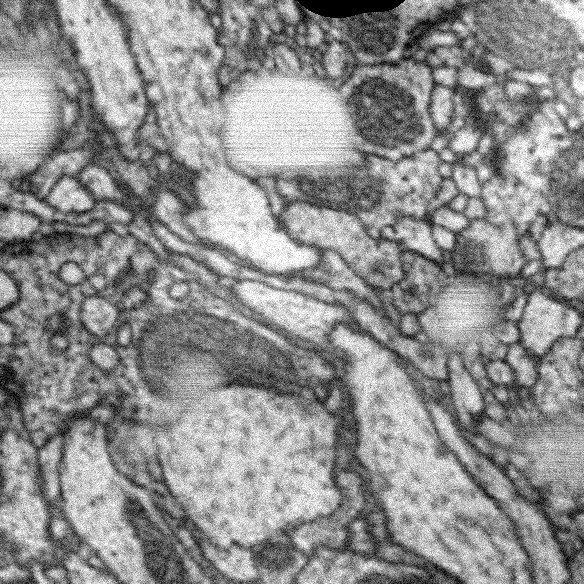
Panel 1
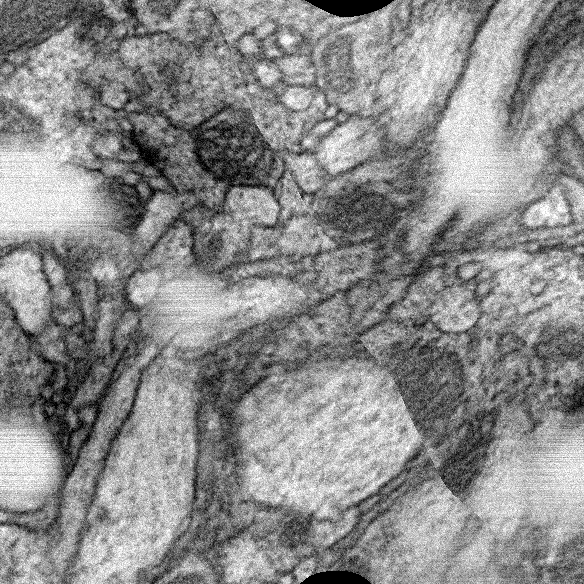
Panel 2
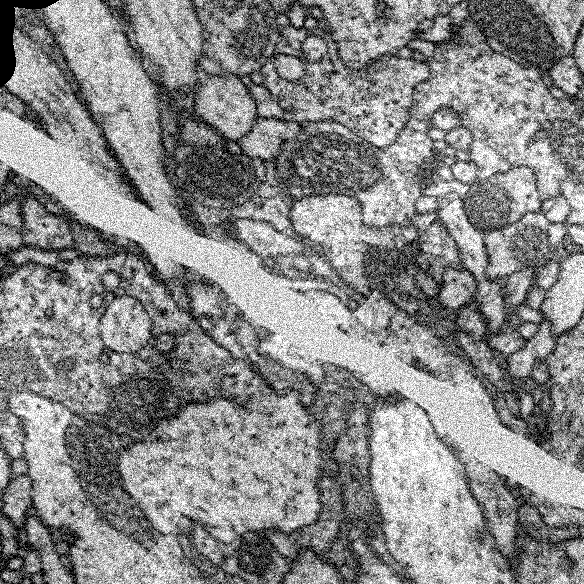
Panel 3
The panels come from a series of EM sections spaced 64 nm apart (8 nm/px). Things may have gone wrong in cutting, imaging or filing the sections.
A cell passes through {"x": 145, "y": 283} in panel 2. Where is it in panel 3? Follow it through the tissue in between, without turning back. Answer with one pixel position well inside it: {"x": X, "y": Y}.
{"x": 459, "y": 288}

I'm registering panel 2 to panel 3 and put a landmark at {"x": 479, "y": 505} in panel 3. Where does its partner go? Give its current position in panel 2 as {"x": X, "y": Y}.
{"x": 100, "y": 486}

